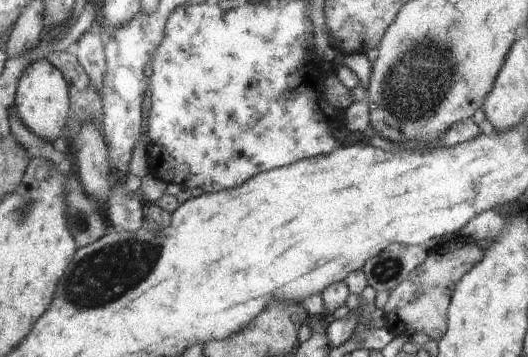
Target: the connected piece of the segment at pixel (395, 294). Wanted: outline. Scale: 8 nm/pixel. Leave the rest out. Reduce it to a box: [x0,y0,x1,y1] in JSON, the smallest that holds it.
[384,238,484,340]

